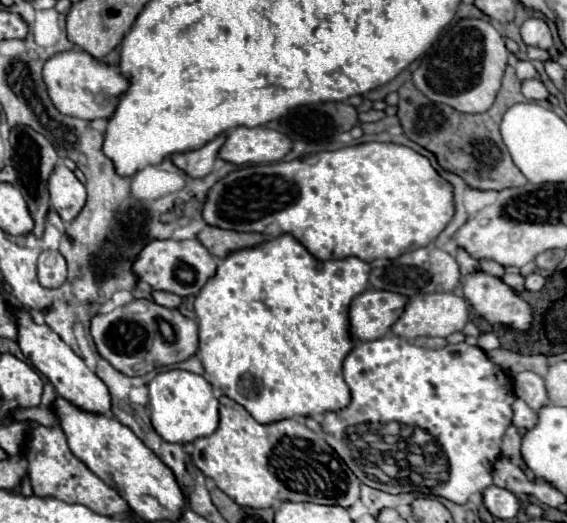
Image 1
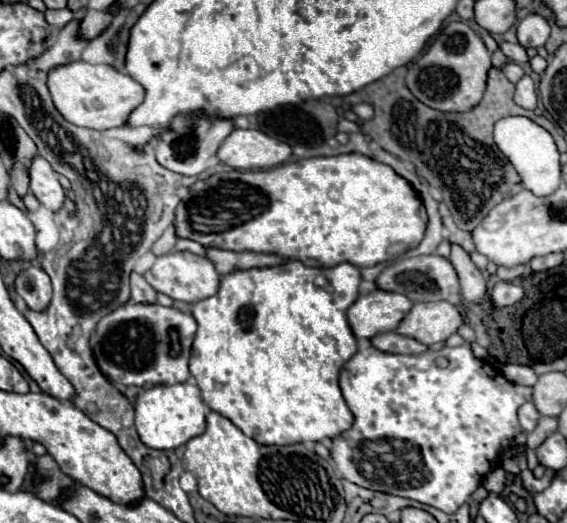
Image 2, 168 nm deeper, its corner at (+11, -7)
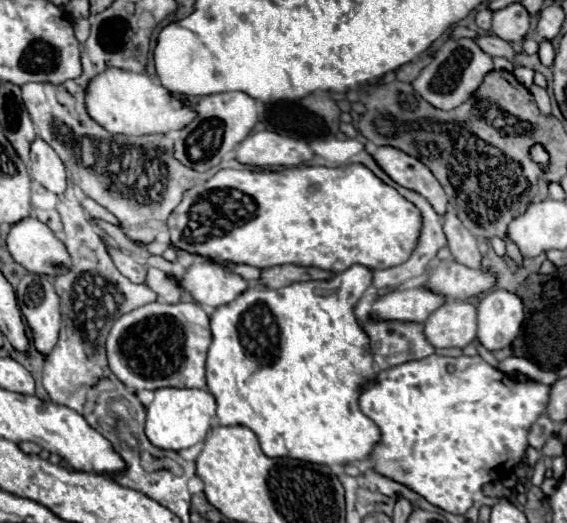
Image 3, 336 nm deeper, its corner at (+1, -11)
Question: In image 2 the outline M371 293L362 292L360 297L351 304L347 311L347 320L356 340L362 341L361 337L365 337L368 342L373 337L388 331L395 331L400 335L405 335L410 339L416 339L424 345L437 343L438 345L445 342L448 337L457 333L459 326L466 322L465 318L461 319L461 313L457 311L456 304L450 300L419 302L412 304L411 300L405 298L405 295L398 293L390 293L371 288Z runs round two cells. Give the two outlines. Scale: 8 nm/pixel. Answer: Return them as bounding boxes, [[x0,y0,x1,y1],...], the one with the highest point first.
[[347,288,412,340],[395,300,466,345]]

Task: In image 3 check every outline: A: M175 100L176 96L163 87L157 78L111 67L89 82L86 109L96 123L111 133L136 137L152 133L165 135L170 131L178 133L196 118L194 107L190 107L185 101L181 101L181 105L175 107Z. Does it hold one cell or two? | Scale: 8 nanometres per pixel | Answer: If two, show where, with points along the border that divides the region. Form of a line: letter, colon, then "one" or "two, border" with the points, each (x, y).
A: one

